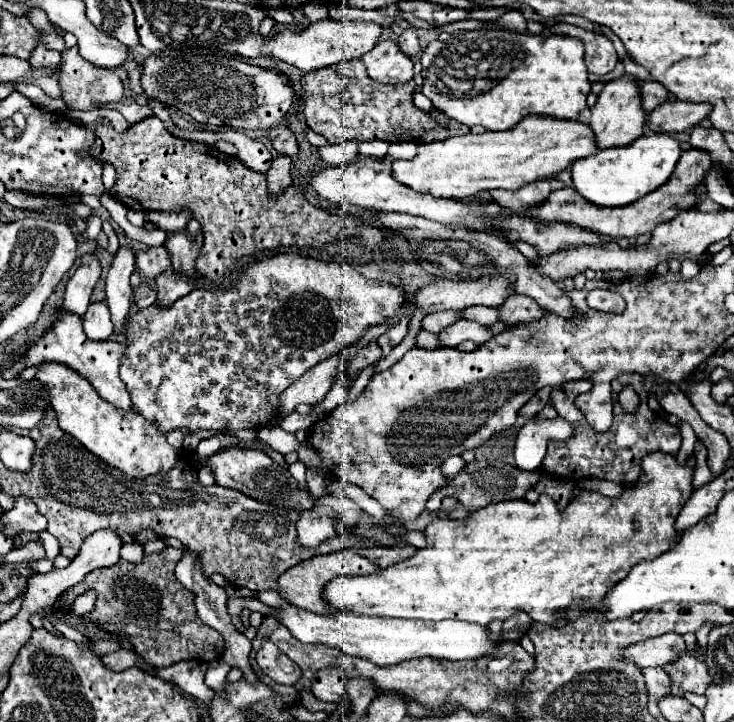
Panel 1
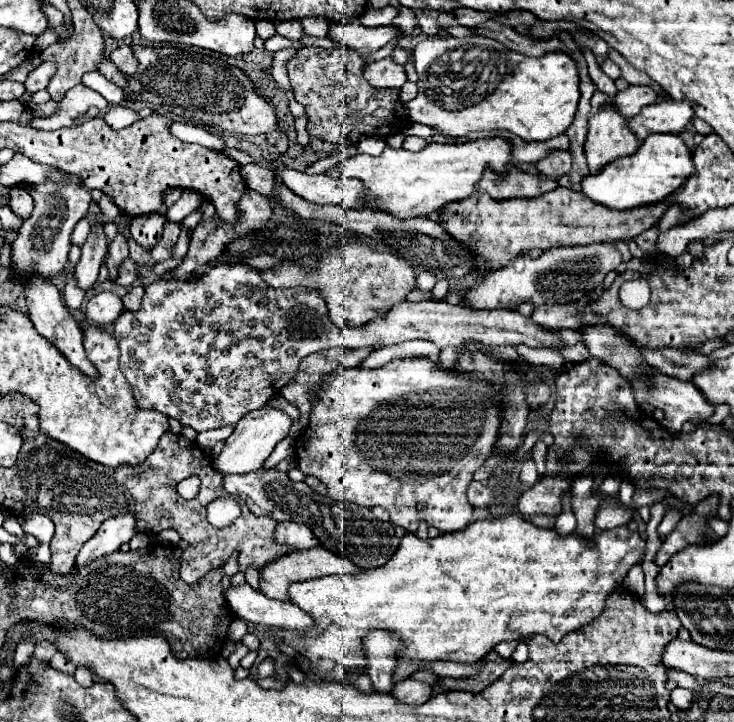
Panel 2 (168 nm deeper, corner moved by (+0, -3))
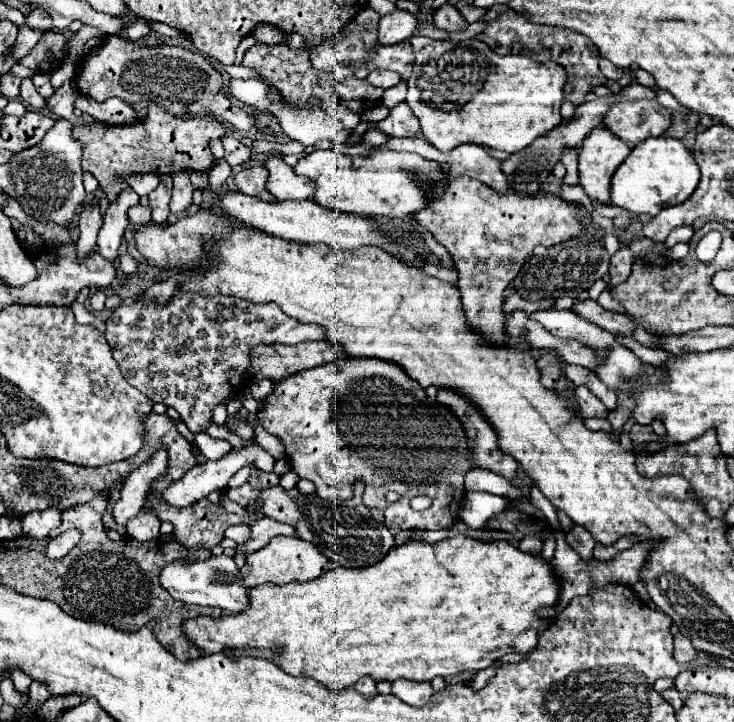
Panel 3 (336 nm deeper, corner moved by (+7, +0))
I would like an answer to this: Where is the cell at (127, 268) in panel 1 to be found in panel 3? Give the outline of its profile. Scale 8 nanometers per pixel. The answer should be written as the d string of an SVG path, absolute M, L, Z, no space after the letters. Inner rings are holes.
M127 189L125 193L121 193L121 197L109 205L107 215L105 215L105 223L99 231L99 239L97 239L97 247L99 247L99 255L107 261L115 261L119 257L117 249L121 245L123 239L123 231L129 223L127 219L127 209L139 203L139 195L133 189Z

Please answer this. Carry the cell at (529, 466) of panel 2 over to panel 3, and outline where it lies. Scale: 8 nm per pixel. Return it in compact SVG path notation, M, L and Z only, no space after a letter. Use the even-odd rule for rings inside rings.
M485 491L467 493L461 509L461 519L467 527L485 527L487 521L499 513L503 513L509 505L509 499L503 495L493 495Z

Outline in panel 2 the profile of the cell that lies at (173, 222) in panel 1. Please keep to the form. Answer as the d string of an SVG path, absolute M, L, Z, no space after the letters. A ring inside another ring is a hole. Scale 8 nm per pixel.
M182 192L182 198L168 210L166 218L172 222L182 222L190 212L194 212L204 202L204 196L198 192Z

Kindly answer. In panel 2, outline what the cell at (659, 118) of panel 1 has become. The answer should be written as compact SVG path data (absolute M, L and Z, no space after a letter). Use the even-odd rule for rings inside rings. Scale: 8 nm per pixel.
M672 98L644 106L640 114L628 120L630 130L642 142L648 134L680 134L694 116L692 102L676 102Z

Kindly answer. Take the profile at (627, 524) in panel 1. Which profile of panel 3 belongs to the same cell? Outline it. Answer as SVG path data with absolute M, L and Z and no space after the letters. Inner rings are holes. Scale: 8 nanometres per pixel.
M455 535L455 537L447 537L439 543L423 543L423 541L405 541L403 545L393 547L383 561L371 565L371 567L361 567L361 569L345 569L345 567L335 567L327 573L323 573L321 577L307 581L307 583L285 583L285 585L261 585L261 587L253 587L249 589L251 593L251 605L245 613L239 615L229 615L229 617L221 617L221 619L211 619L211 617L197 617L191 621L183 623L185 635L205 653L217 653L225 647L259 647L259 649L277 649L281 651L281 657L277 661L277 665L281 669L285 669L289 675L313 677L315 681L327 685L333 691L343 691L351 685L357 683L357 679L361 679L363 675L371 675L375 681L387 679L387 681L395 681L399 677L403 679L411 679L411 681L431 681L433 677L449 677L449 675L457 675L461 671L479 671L489 667L495 659L503 657L505 653L529 653L531 649L537 647L539 635L551 627L555 623L553 617L541 617L539 609L549 609L555 607L561 595L561 579L555 575L555 569L551 565L551 561L543 559L543 555L533 555L533 553L523 553L519 547L511 545L509 541L479 541L479 539L471 539L467 535Z

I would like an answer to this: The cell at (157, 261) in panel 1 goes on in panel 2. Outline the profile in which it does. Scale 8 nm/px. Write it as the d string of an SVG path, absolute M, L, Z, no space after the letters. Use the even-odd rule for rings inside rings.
M124 260L124 264L120 264L120 272L118 272L118 276L116 276L116 280L114 280L114 284L120 284L120 286L130 286L136 278L138 278L138 270L140 270L140 266L138 264L134 264L132 260Z

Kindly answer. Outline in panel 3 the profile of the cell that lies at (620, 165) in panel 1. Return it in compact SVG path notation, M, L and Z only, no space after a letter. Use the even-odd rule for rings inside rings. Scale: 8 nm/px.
M653 137L633 147L629 157L617 167L611 179L611 205L635 215L657 215L663 207L683 203L699 183L699 167L689 149L679 139Z

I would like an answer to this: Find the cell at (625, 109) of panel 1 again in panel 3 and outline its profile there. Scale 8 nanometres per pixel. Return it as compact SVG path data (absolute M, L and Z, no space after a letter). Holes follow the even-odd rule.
M595 127L579 151L579 183L583 191L601 203L609 203L609 181L615 169L631 153L631 147L607 127Z

